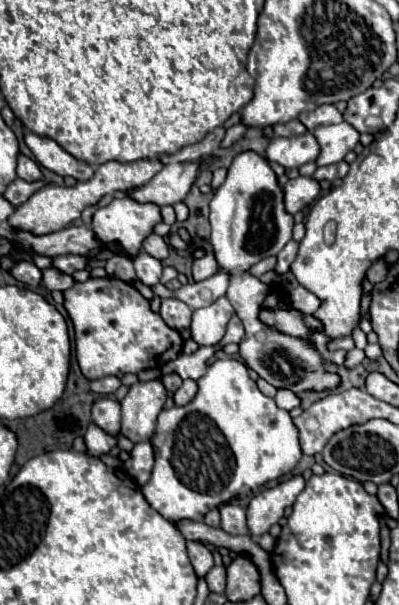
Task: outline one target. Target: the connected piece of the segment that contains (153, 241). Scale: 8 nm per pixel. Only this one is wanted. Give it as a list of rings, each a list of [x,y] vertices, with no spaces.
[[[149,235],[145,241],[143,241],[143,249],[151,255],[151,257],[155,257],[155,259],[167,259],[169,257],[169,245],[167,245],[167,241],[163,239],[163,237],[159,237],[159,235]]]

